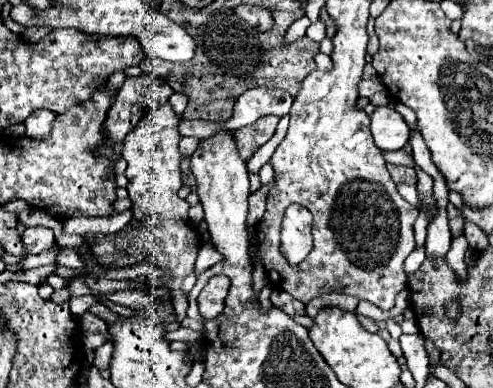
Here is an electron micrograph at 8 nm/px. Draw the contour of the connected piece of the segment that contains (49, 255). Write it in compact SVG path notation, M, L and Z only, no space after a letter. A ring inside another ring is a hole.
M53 244L53 248L45 250L45 252L37 254L37 256L31 256L31 258L27 258L27 260L21 262L21 264L23 264L27 270L31 270L31 268L37 268L37 266L43 266L43 264L53 264L59 254L61 254L61 246Z

